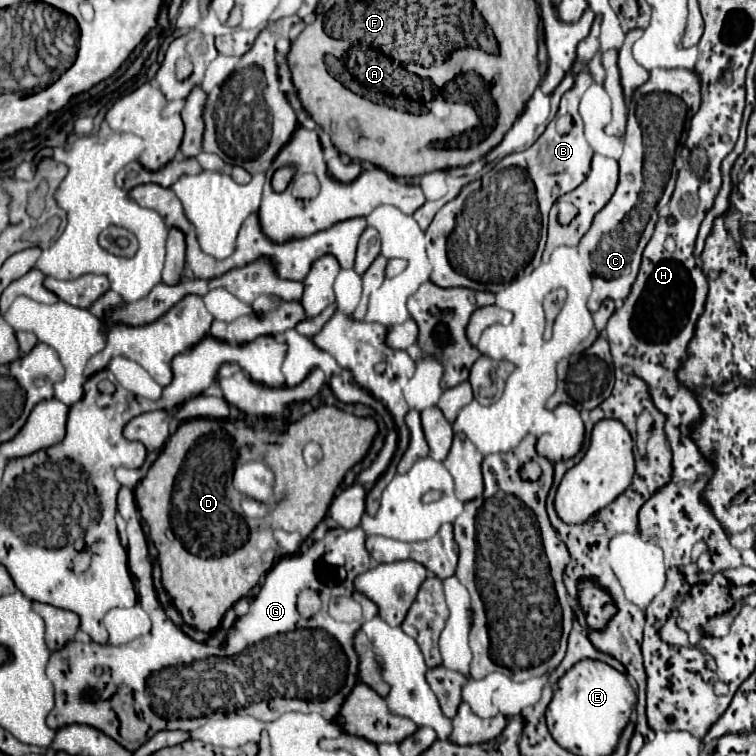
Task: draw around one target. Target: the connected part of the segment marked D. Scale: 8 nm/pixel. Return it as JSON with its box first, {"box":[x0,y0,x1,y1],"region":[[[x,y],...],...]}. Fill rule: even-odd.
{"box":[136,406,378,634],"region":[[[320,406],[318,410],[312,410],[300,422],[288,424],[286,432],[282,434],[272,430],[246,428],[242,420],[228,422],[228,420],[196,418],[182,422],[166,442],[162,454],[152,464],[144,480],[136,486],[136,504],[142,520],[150,528],[150,536],[158,550],[162,584],[170,594],[170,598],[174,600],[184,622],[206,634],[218,630],[224,614],[260,582],[262,574],[266,574],[276,564],[276,560],[282,558],[282,556],[264,556],[266,550],[280,550],[272,530],[274,528],[282,528],[286,532],[300,530],[300,534],[310,536],[312,530],[326,516],[334,492],[342,484],[346,472],[366,456],[376,432],[378,428],[372,418],[356,418],[354,414],[342,412],[334,406]],[[308,442],[318,442],[324,452],[324,458],[312,468],[308,468],[302,458],[302,448]],[[248,452],[254,452],[254,458],[260,458],[266,464],[270,464],[276,474],[278,504],[270,514],[266,514],[260,520],[248,520],[240,512],[240,496],[232,486],[234,466],[236,462],[246,462]]]}

